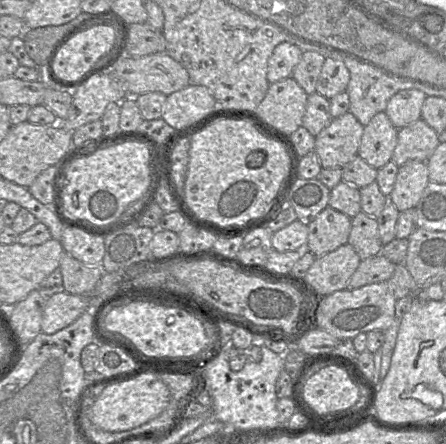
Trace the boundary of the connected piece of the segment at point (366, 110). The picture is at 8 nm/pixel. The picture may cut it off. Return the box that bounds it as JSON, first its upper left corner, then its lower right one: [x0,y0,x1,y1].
[332,53,415,127]

